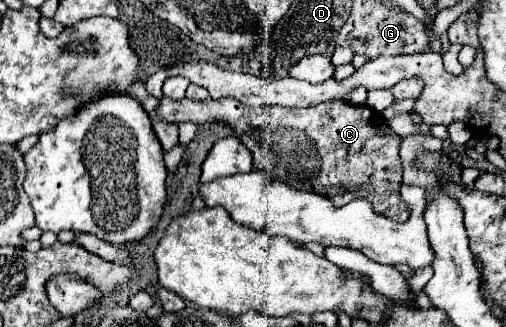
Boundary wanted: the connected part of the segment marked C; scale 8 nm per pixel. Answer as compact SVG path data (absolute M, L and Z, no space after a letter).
M167 96L161 98L159 104L159 116L165 122L181 124L181 122L193 122L193 124L209 124L209 122L221 122L229 128L233 128L235 136L245 144L245 148L255 158L255 168L269 174L271 178L279 178L281 182L289 184L291 188L309 190L321 196L327 196L333 206L345 206L353 198L365 198L373 204L377 214L383 214L391 220L405 222L409 218L409 208L399 196L401 188L401 176L403 176L403 164L399 156L401 136L395 134L389 126L389 122L377 114L369 106L355 106L345 100L327 100L319 106L311 108L285 108L285 106L259 106L251 108L245 106L233 98L221 98L221 100L171 100Z

